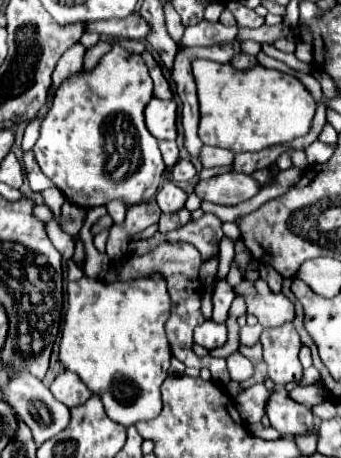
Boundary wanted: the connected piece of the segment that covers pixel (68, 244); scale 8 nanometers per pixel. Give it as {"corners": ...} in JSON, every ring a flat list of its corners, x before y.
{"corners":[[49,219,49,221,45,223,45,227,47,227,47,235,49,235,51,243,59,249,59,253,63,255,63,259,65,259,65,261,71,259,71,257,73,257,73,251,75,251,75,241,73,241,73,237,69,237,65,231,61,231,61,227,59,227,53,219]]}

